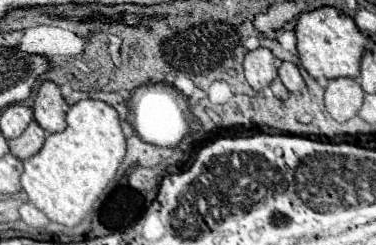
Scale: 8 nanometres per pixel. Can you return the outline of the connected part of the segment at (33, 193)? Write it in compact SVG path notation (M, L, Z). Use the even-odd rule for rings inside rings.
M91 99L79 101L71 105L67 111L67 129L55 135L47 135L43 149L25 161L21 187L27 193L27 199L37 209L41 209L51 221L75 227L85 219L85 215L89 213L101 191L115 177L119 165L123 163L123 157L125 157L125 135L119 125L117 111L103 101L91 101Z

